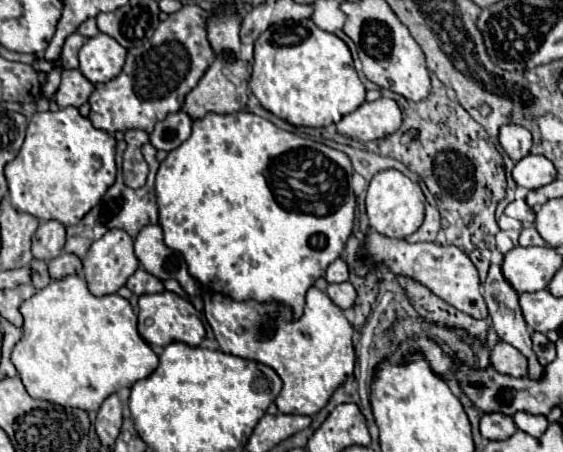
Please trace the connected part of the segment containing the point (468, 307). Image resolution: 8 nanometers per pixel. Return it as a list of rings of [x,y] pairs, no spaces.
[[[368,232],[366,236],[350,236],[342,254],[344,262],[348,268],[364,278],[370,272],[376,272],[380,266],[386,266],[392,274],[404,274],[404,278],[412,278],[414,282],[420,282],[422,286],[430,288],[438,298],[444,302],[456,306],[458,310],[474,316],[474,318],[486,318],[488,310],[484,304],[484,298],[480,294],[480,282],[478,282],[478,272],[470,258],[458,250],[456,246],[442,246],[434,242],[406,242],[406,240],[396,240],[382,236],[378,232]]]

